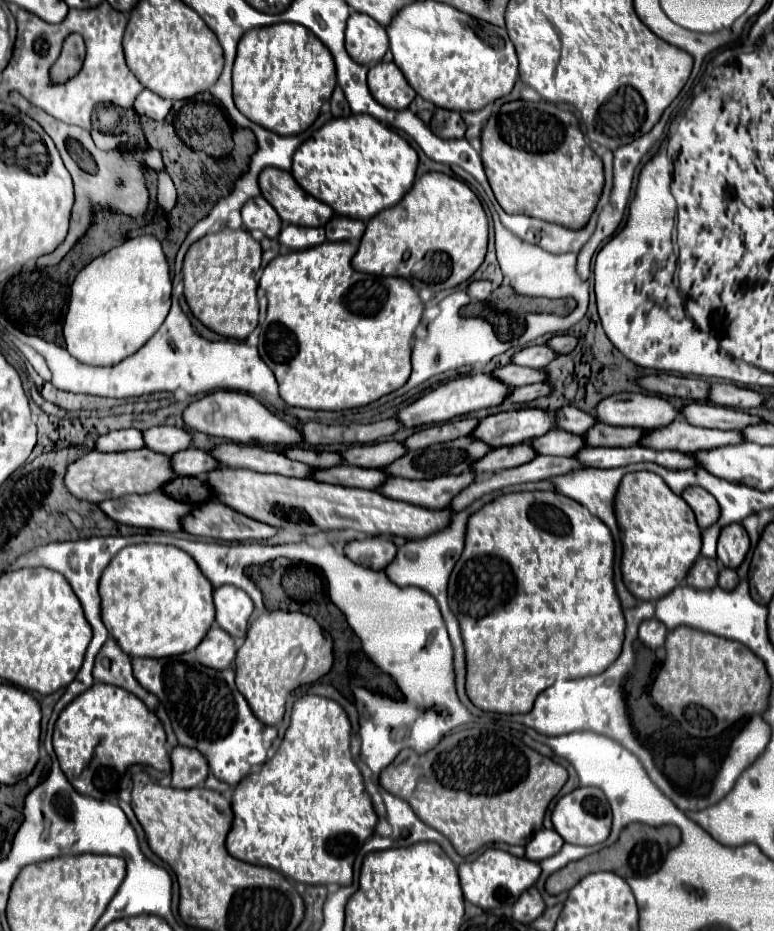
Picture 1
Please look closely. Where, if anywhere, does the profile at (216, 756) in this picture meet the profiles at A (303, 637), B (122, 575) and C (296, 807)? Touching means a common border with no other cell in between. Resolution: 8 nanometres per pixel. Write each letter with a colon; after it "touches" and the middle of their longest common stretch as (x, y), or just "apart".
A: touches (247, 702)
B: touches (161, 657)
C: touches (250, 772)

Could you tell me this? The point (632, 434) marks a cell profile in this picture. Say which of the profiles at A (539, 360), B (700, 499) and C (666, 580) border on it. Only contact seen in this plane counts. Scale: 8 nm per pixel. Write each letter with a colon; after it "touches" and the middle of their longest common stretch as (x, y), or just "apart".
A: apart
B: apart
C: apart

